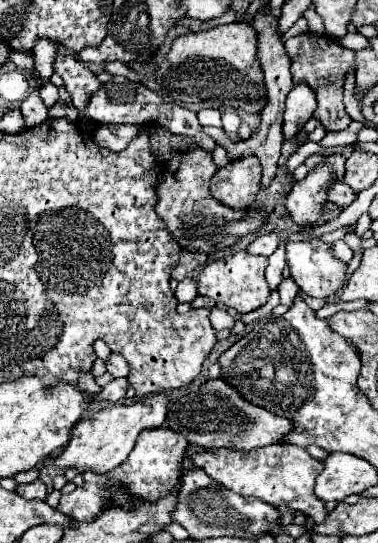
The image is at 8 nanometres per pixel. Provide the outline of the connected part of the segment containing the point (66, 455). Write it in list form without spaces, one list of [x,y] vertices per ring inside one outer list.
[[[155,394],[149,396],[147,400],[135,402],[135,404],[123,404],[123,406],[109,406],[101,412],[97,412],[91,418],[83,418],[77,422],[73,428],[69,444],[53,458],[53,464],[61,470],[75,468],[77,472],[95,472],[95,474],[105,474],[119,464],[127,460],[131,454],[135,440],[141,430],[145,428],[157,428],[163,424],[167,414],[167,396],[165,394]]]

